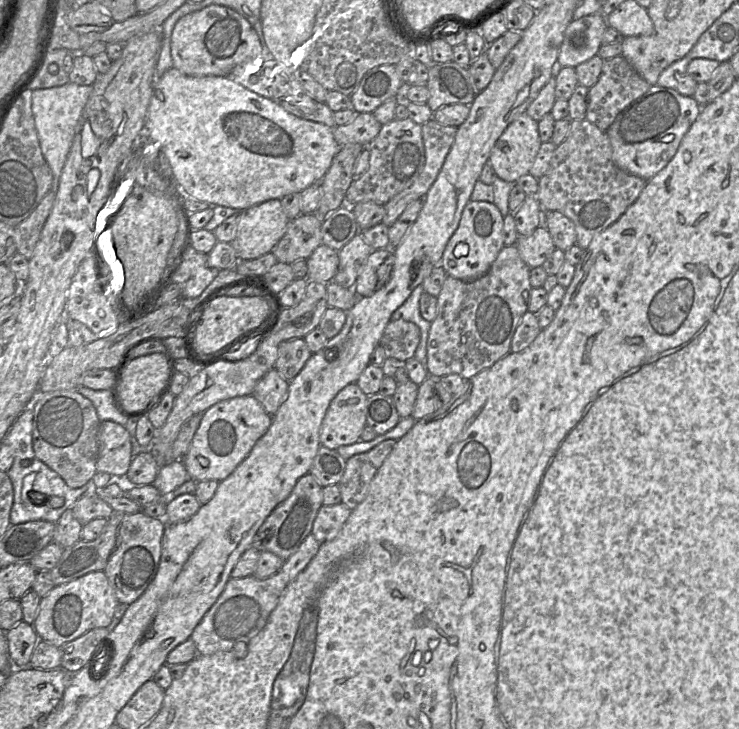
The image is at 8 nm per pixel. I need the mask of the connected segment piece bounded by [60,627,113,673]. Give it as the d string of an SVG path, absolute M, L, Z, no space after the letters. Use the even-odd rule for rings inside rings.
M109 627L95 628L64 644L60 647L62 651L61 666L72 673L86 665L96 667L104 659L105 652L103 651L109 648L109 635L112 631L109 630ZM94 654L97 658L92 665L91 659ZM99 655L102 657L99 658Z

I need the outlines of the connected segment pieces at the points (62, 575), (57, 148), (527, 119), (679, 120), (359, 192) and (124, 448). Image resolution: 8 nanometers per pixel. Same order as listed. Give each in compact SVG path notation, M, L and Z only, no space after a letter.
M115 512L108 518L101 535L93 541L79 540L66 547L51 576L55 586L71 582L90 572L104 571L116 546L118 527L126 513Z
M68 83L32 92L32 111L42 154L53 174L52 192L57 193L60 177L74 136L82 129L82 114L93 87Z
M524 112L496 141L489 163L500 179L516 184L518 178L529 173L541 143L538 122Z
M651 86L643 96L625 108L605 131L614 163L630 174L650 180L674 157L701 108L693 97L683 96L673 88Z
M409 117L394 119L381 126L378 135L363 148L370 152L369 167L361 176L354 176L347 192L347 203L343 206L352 210L359 202L374 202L384 205L395 195L410 187L421 173L425 164L425 152L421 125Z
M104 420L99 423L97 439L96 471L125 476L133 459L129 432L116 422Z

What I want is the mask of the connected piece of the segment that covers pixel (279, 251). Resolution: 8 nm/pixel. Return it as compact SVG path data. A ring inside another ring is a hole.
M314 213L299 214L290 219L286 232L272 249L278 262L291 264L298 259L307 260L322 244L322 218Z

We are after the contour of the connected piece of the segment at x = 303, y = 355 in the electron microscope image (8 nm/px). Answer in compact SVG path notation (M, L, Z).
M303 338L284 341L278 345L278 358L274 368L290 382L300 373L311 354Z

